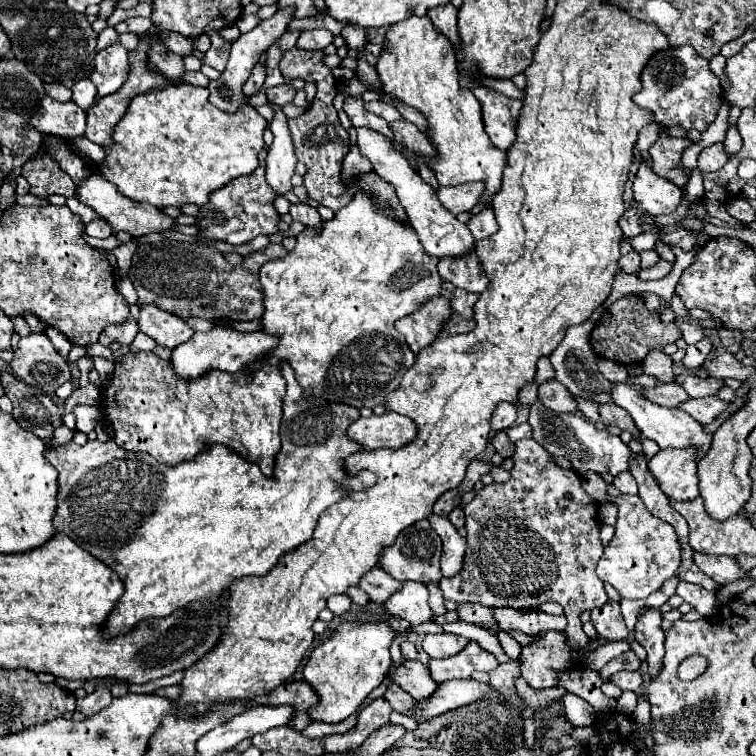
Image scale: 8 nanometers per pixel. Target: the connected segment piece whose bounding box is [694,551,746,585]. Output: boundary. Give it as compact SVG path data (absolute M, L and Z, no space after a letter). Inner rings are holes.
M694 551L694 563L710 579L714 579L716 583L724 583L724 585L746 575L746 571L742 571L738 567L736 559L734 557L726 557L726 555L706 555L706 553Z

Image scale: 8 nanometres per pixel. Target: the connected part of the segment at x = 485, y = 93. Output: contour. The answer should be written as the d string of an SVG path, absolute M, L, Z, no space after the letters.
M476 87L474 89L476 99L482 105L482 119L484 119L484 129L490 137L490 141L502 149L508 151L516 139L514 129L516 129L516 115L514 113L516 105L520 103L518 99L508 99L506 95L490 89L490 87Z

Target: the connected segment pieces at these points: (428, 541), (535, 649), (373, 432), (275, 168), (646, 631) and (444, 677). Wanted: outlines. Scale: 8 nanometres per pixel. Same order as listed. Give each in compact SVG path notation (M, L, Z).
M426 519L406 527L394 541L394 545L386 545L386 549L382 549L380 553L380 561L378 565L390 573L394 579L398 581L420 581L420 583L428 583L428 581L440 581L442 571L440 571L440 555L442 555L442 541L440 537L430 529L430 523Z
M546 631L540 635L540 641L534 645L524 645L520 655L520 671L526 683L534 689L548 689L556 687L556 671L574 667L576 659L582 657L586 651L596 649L598 643L592 643L586 649L572 649L564 643L562 631Z
M384 413L384 415L372 415L368 419L360 417L348 427L350 439L364 445L364 449L400 449L402 445L408 445L418 435L418 429L414 421L408 421L408 417L400 413Z
M270 103L270 107L274 109L274 117L270 121L274 143L270 145L270 151L266 157L266 181L278 195L284 195L288 189L292 189L290 179L294 175L294 167L298 159L296 159L292 137L288 131L288 117L284 115L280 105Z
M644 607L644 613L638 617L634 639L646 649L648 657L648 673L654 677L660 671L662 657L664 657L664 631L660 627L662 613L654 607Z
M468 641L466 649L458 653L458 657L448 659L430 659L428 669L436 683L448 681L448 679L468 679L474 671L494 671L500 663L492 653L482 649L476 641Z

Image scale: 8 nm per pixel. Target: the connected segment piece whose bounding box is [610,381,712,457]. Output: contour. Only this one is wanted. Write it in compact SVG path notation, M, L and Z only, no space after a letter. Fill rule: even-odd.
M612 383L612 389L610 389L610 397L612 401L626 409L630 413L630 417L634 419L638 431L642 437L646 439L652 439L660 445L660 449L666 449L666 447L688 447L688 445L694 445L698 447L698 457L704 457L706 451L710 449L710 441L712 441L712 435L704 431L704 427L692 419L688 413L680 411L680 409L670 409L670 407L660 407L660 405L654 405L652 401L646 401L646 397L642 397L642 389L644 385L634 385L634 383Z

